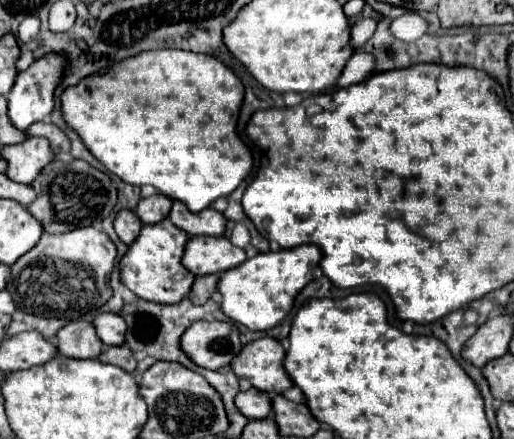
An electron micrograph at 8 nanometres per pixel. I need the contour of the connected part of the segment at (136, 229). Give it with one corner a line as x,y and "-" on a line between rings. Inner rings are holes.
123,209
123,211
117,213
117,217
115,217
115,231
117,231
117,235
121,237
121,241
127,243
127,245
131,245
131,243
139,237
141,227
143,227
141,219
139,219
137,213
131,211
131,209

